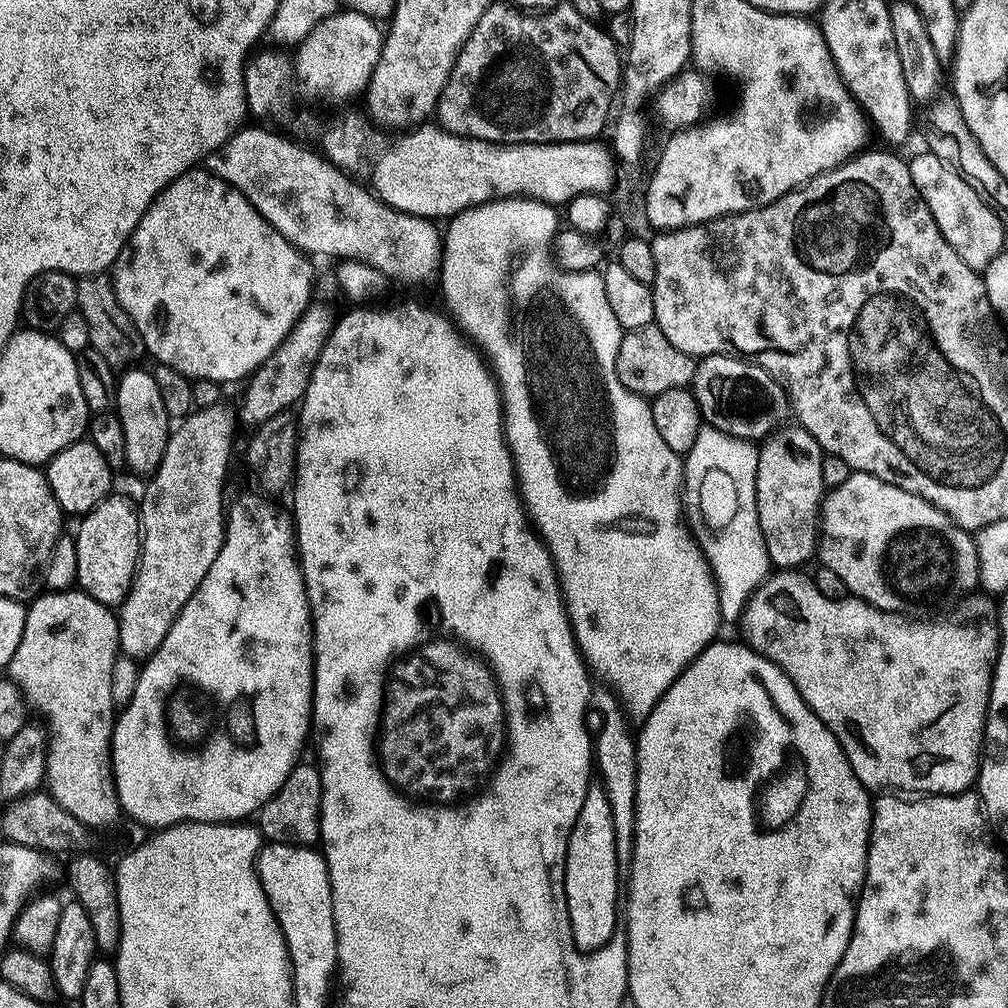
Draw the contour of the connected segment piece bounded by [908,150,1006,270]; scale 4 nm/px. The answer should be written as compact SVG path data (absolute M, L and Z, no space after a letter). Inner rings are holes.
M925 150L908 160L910 178L914 178L914 186L918 194L926 202L930 214L934 214L934 222L938 222L938 230L946 238L946 242L966 262L966 266L977 270L988 267L993 258L1005 251L1004 232L1006 226L994 214L994 210L980 197L976 187L961 176L951 164L938 158L935 152Z

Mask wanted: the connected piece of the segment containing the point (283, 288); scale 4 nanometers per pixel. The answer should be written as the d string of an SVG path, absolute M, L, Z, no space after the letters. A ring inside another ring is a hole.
M197 166L191 172L183 172L174 182L170 182L163 190L156 195L156 200L142 214L138 226L130 234L128 241L124 243L124 249L120 251L120 256L116 260L110 272L112 285L116 288L116 297L130 314L138 334L144 340L144 348L147 355L155 359L157 365L164 364L167 368L181 372L190 381L194 380L240 380L251 377L252 373L259 368L274 349L285 340L297 322L300 321L301 314L313 303L312 296L312 264L307 255L295 248L262 214L258 214L255 206L243 196L238 189L228 184L218 174L213 174L207 167Z

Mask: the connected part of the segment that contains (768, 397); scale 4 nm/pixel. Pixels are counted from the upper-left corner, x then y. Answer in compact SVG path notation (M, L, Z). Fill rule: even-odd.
M713 352L711 356L703 357L696 365L690 390L696 396L705 425L722 430L731 436L738 436L743 440L763 441L776 431L785 421L784 415L789 415L790 412L790 401L783 383L771 372L767 372L762 365L736 354Z

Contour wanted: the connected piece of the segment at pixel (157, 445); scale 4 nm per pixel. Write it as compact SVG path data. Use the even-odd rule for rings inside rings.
M134 366L124 377L119 377L114 388L114 404L122 422L123 433L126 434L124 447L124 464L132 467L143 478L151 477L159 467L166 454L166 444L170 435L170 417L163 406L162 394L158 390L151 371L143 372Z

